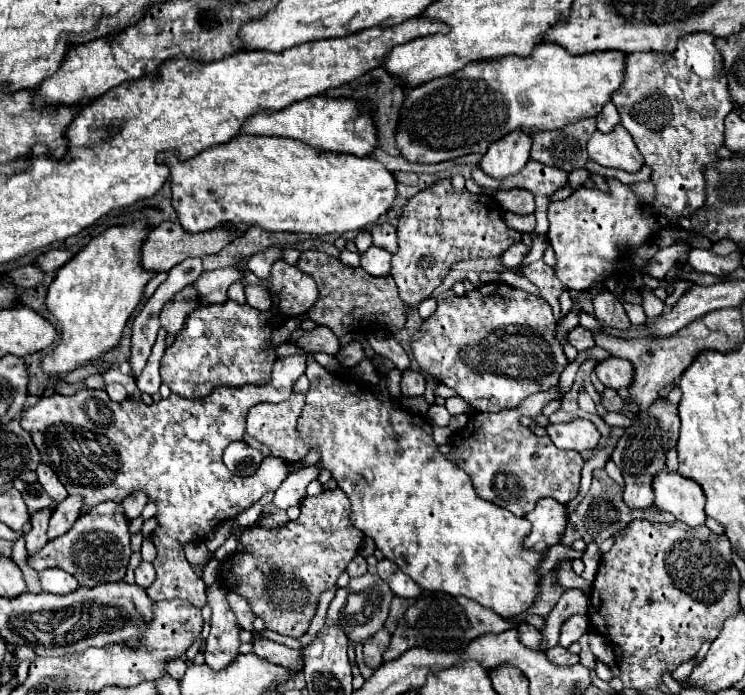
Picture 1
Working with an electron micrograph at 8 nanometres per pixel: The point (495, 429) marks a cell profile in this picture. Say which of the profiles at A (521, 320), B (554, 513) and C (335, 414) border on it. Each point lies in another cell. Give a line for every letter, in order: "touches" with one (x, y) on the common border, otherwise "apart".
A: touches (519, 404)
B: touches (545, 497)
C: touches (476, 490)

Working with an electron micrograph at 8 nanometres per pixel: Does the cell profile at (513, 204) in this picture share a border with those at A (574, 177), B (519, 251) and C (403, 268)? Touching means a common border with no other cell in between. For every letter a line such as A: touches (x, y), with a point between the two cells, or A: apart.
A: apart
B: apart
C: touches (498, 202)

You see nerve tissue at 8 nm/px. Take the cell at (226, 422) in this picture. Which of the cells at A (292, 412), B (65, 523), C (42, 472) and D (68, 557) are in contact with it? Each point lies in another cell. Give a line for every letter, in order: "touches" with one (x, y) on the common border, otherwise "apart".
A: touches (260, 403)
B: touches (79, 497)
C: touches (56, 475)
D: touches (105, 502)

